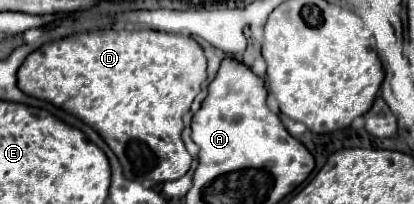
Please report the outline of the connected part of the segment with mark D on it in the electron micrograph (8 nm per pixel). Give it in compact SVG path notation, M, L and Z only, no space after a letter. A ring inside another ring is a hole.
M157 30L81 32L43 44L31 52L17 72L17 86L25 94L47 100L89 124L115 152L127 180L151 180L159 184L177 180L191 168L191 156L181 140L183 114L201 92L201 82L207 78L205 68L207 60L193 38Z

